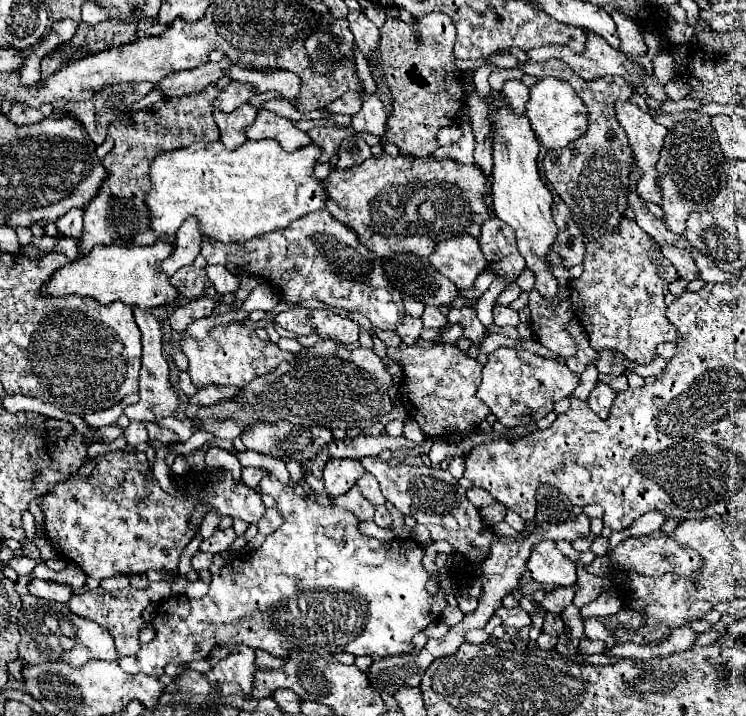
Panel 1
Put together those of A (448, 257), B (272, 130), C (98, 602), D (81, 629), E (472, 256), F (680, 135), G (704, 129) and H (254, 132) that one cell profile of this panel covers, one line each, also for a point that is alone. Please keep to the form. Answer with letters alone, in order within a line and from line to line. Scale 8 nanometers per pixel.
A E
B H
C
D
F G

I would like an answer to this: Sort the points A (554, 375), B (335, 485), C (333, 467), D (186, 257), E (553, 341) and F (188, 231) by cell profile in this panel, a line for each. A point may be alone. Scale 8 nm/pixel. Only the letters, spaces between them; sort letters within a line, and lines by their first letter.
A
B C
D F
E

